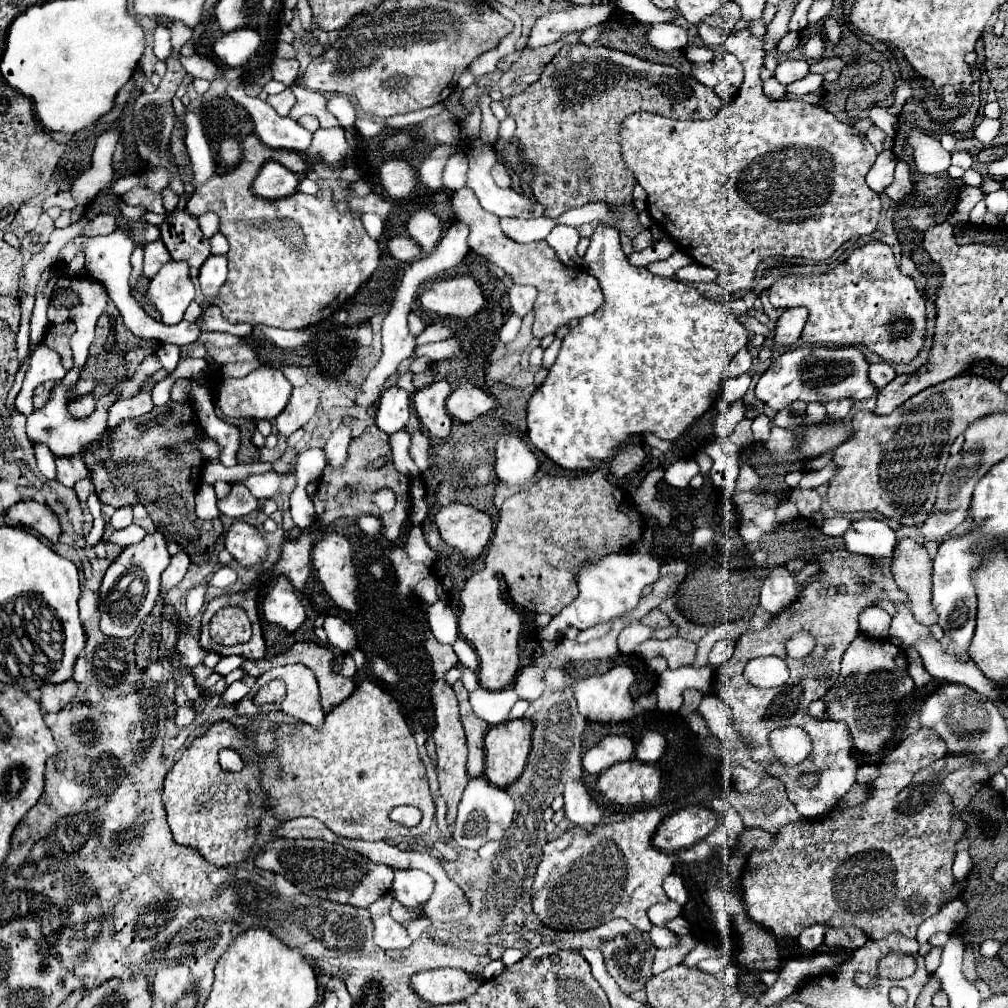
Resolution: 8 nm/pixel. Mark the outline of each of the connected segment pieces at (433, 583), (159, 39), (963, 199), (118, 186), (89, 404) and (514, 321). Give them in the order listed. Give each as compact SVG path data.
M431 575L421 580L416 588L415 593L427 604L431 605L438 600L437 595L438 581Z
M159 24L155 28L155 56L159 60L167 60L169 52L171 52L171 42L169 42L169 26L167 24Z
M963 186L963 188L961 188L957 210L959 210L963 222L969 222L969 212L971 212L971 208L973 208L974 201L978 203L981 199L982 192L979 188L973 188L973 186Z
M126 174L122 177L120 177L114 184L112 184L110 190L112 193L114 193L117 196L122 196L131 188L134 187L134 185L138 185L140 182L140 179L138 179L138 175L135 174Z
M88 394L77 398L75 402L69 402L67 408L75 418L86 418L95 410L96 400L92 394Z
M511 314L509 320L503 324L503 328L501 328L501 332L499 332L501 342L503 342L503 344L513 342L513 340L517 338L517 334L519 334L519 328L521 328L521 318L517 318L515 314Z

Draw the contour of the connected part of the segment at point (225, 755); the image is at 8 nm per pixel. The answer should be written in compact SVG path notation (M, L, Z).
M225 748L219 752L219 762L221 762L221 768L223 770L229 770L229 772L239 772L243 768L243 760L237 752Z

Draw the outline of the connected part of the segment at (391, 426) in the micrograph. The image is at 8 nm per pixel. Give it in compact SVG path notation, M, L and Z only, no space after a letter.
M399 386L385 390L379 402L379 414L375 424L387 434L403 430L409 420L409 402L411 402L411 394L407 390Z

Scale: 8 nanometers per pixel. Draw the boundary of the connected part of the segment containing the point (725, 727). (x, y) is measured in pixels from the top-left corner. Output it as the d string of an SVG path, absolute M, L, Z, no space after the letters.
M709 694L701 700L699 704L699 712L707 724L709 734L719 736L721 740L729 734L729 726L731 726L731 710L725 702L721 702L717 696Z

